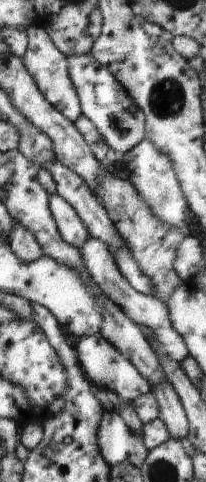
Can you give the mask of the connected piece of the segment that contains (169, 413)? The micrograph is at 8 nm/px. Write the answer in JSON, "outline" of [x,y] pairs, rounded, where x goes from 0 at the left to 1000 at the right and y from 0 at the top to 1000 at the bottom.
{"outline":[[[796,784],[762,799],[728,799],[728,813],[752,820],[772,844],[767,869],[801,878],[830,909],[879,917],[879,911],[913,902],[917,878],[840,799]]]}

